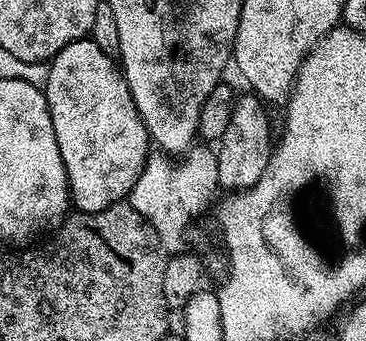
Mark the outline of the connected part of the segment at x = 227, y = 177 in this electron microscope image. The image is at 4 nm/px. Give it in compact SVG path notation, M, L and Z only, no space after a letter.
M253 92L239 96L234 103L232 119L228 131L224 131L221 141L217 142L216 152L219 163L219 183L223 190L241 191L250 189L264 175L270 162L272 137L270 141L270 119L266 115L267 106L261 97Z

